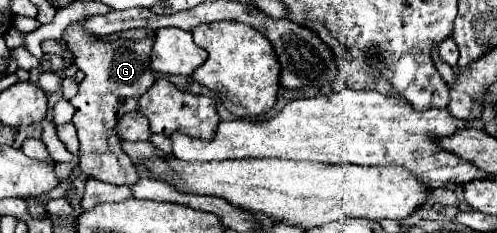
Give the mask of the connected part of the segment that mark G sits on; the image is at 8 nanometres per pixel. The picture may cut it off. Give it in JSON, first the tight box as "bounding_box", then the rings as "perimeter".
{"bounding_box":[62,23,154,185],"perimeter":[[[80,23],[67,27],[62,37],[74,51],[78,69],[86,73],[86,79],[80,83],[76,97],[70,101],[76,109],[72,123],[76,125],[80,139],[78,165],[88,177],[100,179],[104,183],[134,185],[140,179],[140,175],[134,169],[128,155],[124,155],[122,151],[122,139],[116,133],[116,125],[122,115],[138,109],[138,99],[154,83],[154,75],[150,69],[150,51],[154,39],[148,37],[142,41],[104,43],[98,37],[84,33]]]}

